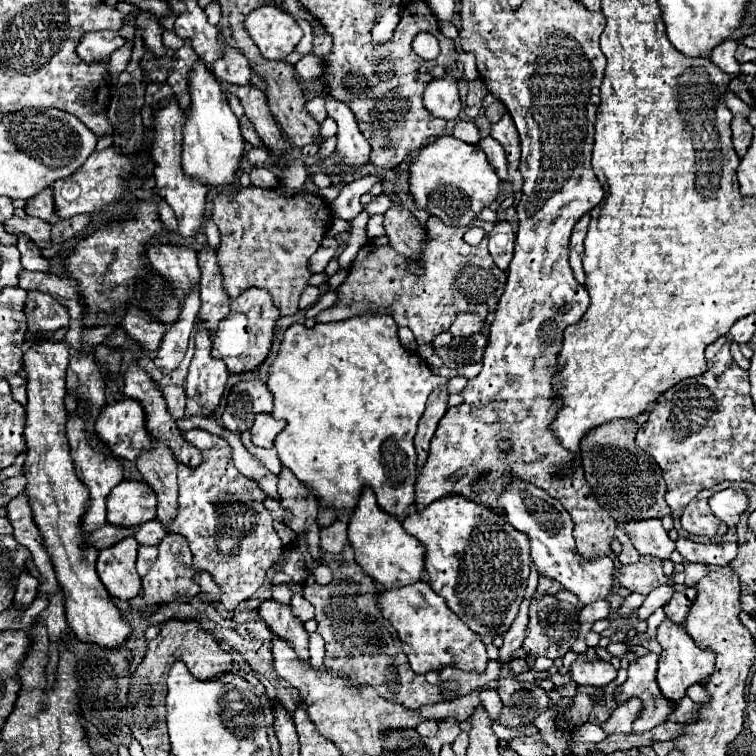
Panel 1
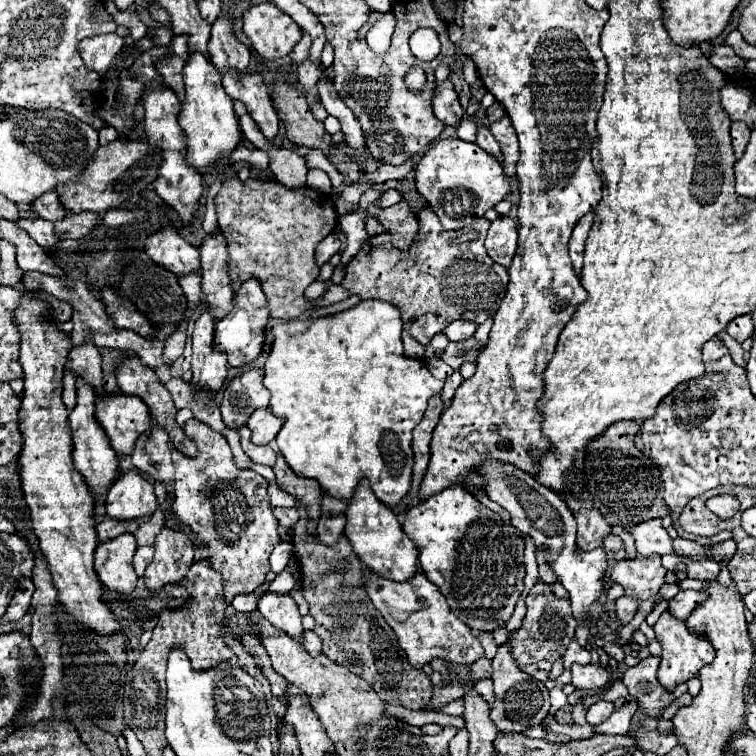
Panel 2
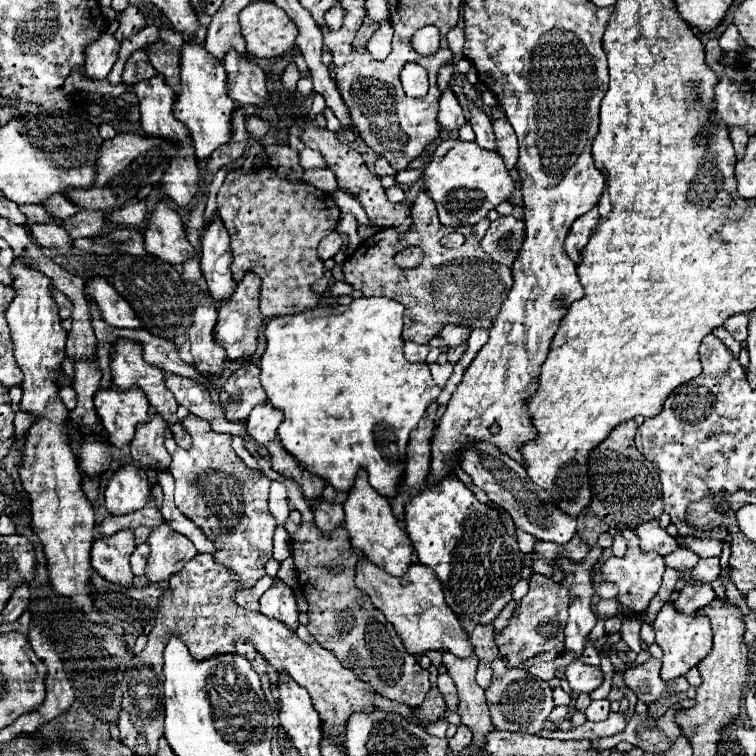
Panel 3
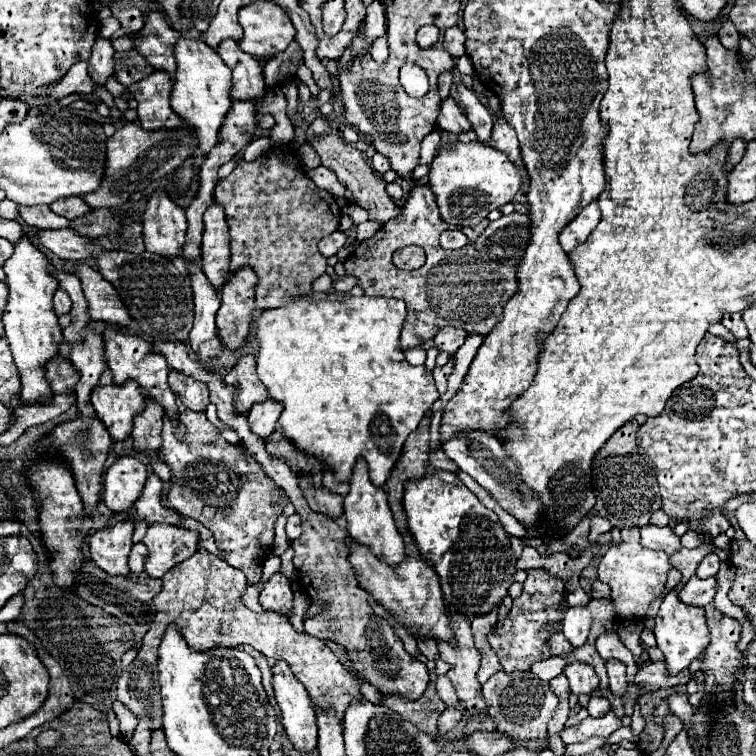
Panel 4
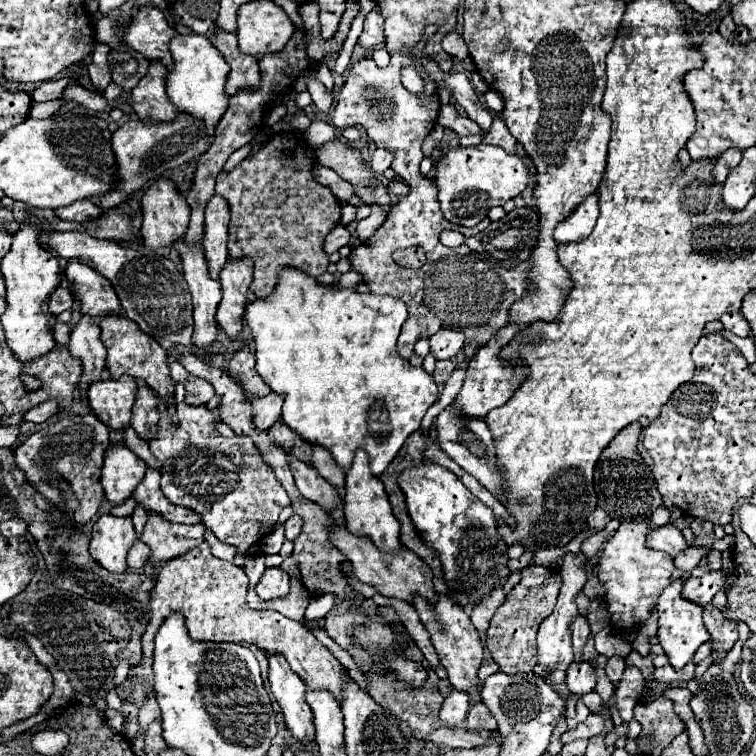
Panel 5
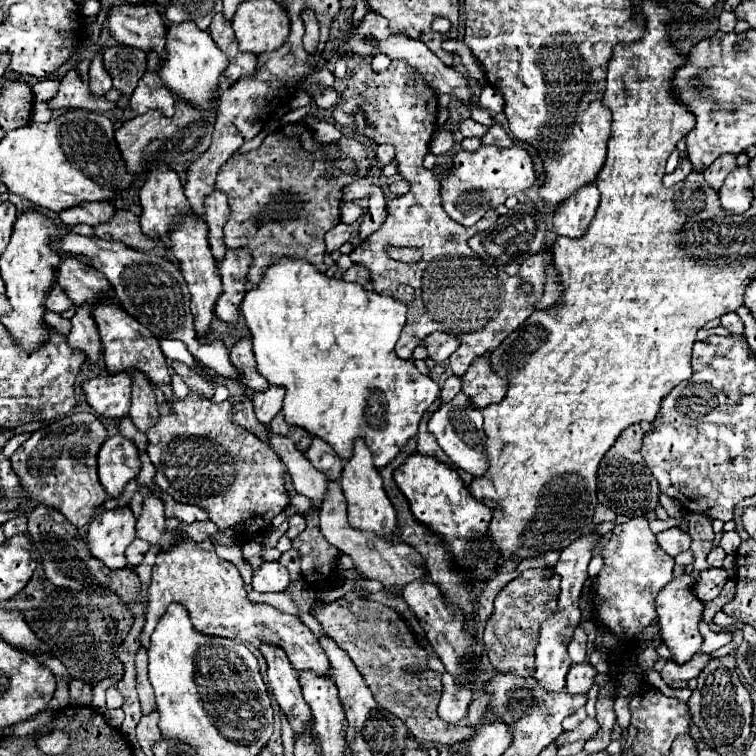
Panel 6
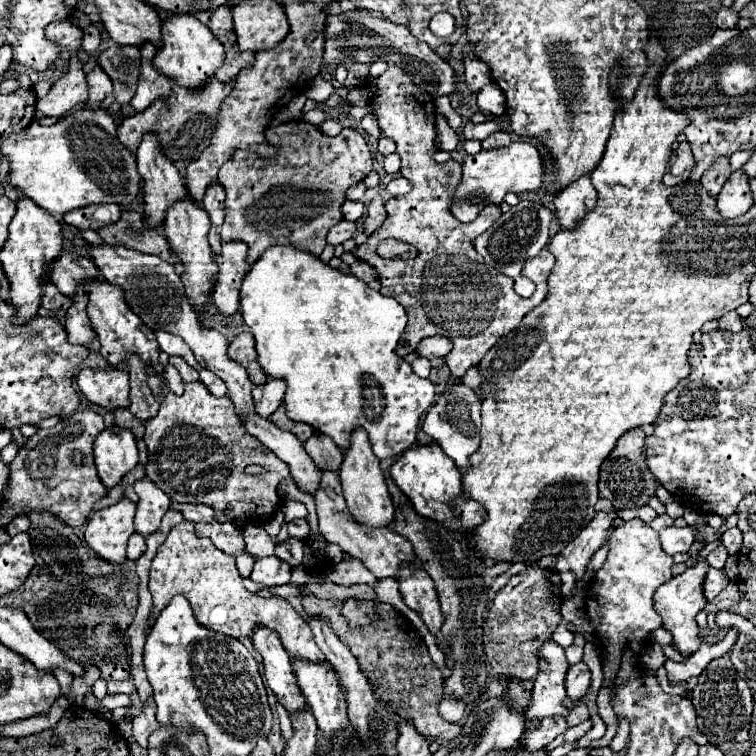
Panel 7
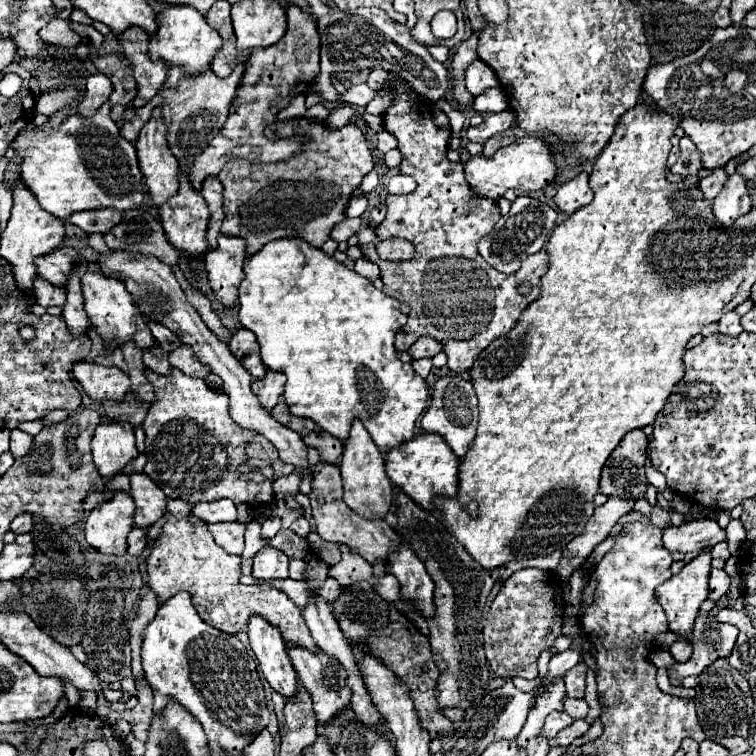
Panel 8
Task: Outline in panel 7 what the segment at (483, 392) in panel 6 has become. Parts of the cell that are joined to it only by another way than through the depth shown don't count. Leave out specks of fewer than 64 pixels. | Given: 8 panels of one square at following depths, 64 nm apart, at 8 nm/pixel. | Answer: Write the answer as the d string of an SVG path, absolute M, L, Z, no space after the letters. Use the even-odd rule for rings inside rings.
M478 366L470 368L470 370L466 372L466 376L462 378L462 384L466 384L468 388L472 388L474 392L478 392L478 390L480 390L480 386L484 384L484 376L480 374L480 368L478 368Z

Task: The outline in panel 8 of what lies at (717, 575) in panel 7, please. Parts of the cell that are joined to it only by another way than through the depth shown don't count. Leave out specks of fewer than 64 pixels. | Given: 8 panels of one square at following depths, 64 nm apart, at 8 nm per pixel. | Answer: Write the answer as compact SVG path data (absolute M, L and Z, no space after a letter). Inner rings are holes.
M712 568L710 570L710 582L708 582L708 590L710 590L708 598L716 602L728 592L728 588L730 588L730 576L724 570Z

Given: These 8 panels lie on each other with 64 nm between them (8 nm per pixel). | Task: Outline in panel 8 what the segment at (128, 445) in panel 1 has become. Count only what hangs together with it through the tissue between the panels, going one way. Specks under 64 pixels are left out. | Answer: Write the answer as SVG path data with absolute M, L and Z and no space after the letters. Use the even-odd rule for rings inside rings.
M76 362L72 370L76 382L80 382L84 394L92 400L124 402L130 392L130 378L114 366L100 366L92 362Z

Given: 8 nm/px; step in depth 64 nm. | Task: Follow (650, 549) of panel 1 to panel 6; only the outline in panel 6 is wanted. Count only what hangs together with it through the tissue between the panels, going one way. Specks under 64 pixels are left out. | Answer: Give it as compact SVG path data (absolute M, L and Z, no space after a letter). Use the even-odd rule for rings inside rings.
M670 528L670 530L664 530L660 534L656 534L656 542L658 546L670 554L670 556L676 556L680 552L686 552L688 546L690 546L690 536L686 532L682 532L680 528Z

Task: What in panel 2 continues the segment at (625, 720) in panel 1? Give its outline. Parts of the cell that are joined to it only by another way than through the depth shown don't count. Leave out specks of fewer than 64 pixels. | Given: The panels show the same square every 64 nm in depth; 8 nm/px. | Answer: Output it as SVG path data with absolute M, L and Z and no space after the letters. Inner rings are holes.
M628 700L622 708L614 710L612 716L596 726L598 734L628 734L630 732L630 720L634 716L634 712L638 710L636 700Z

